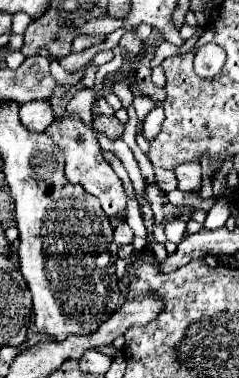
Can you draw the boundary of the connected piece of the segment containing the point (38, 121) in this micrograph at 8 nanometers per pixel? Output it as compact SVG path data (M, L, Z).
M29 101L21 107L19 115L21 123L33 133L43 133L55 121L53 109L47 101Z

